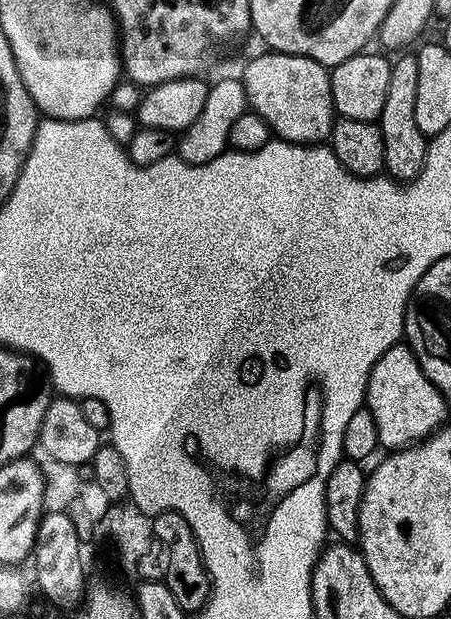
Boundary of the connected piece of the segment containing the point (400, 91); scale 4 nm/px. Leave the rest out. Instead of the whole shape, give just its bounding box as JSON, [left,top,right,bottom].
[377,51,429,183]

